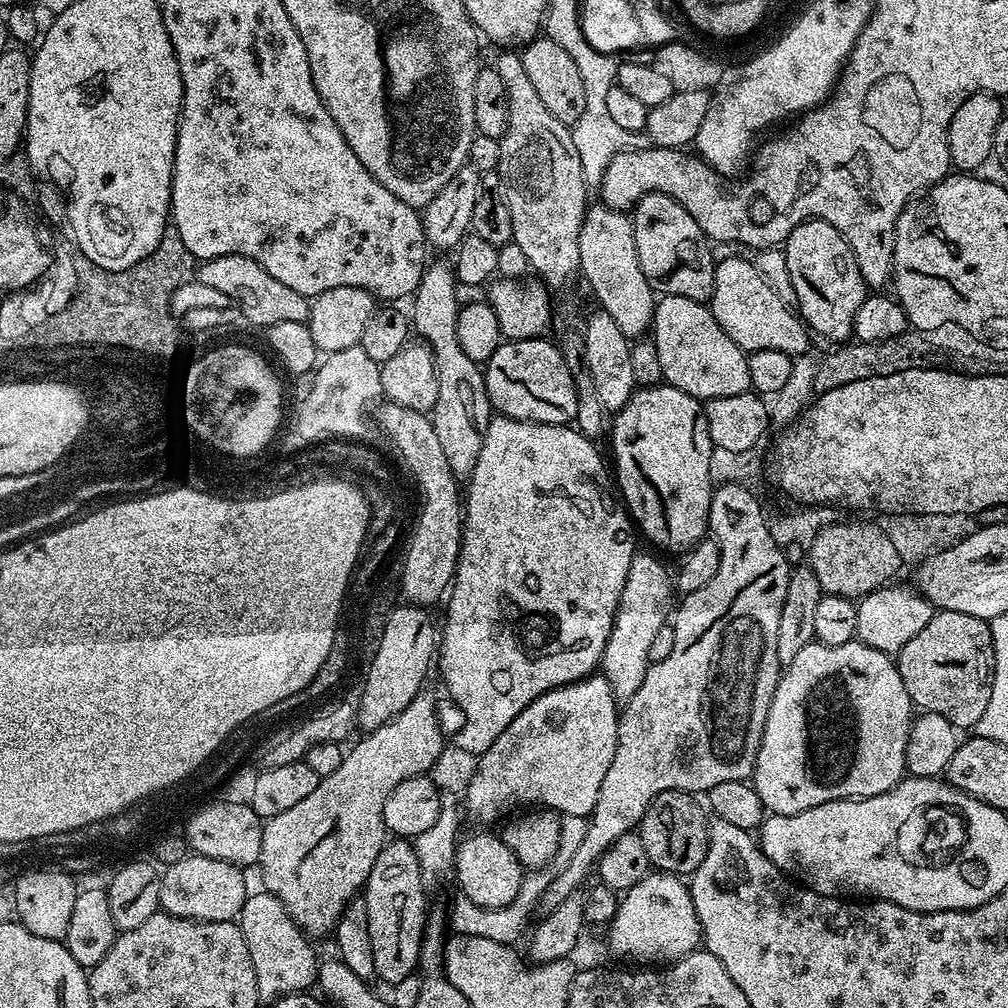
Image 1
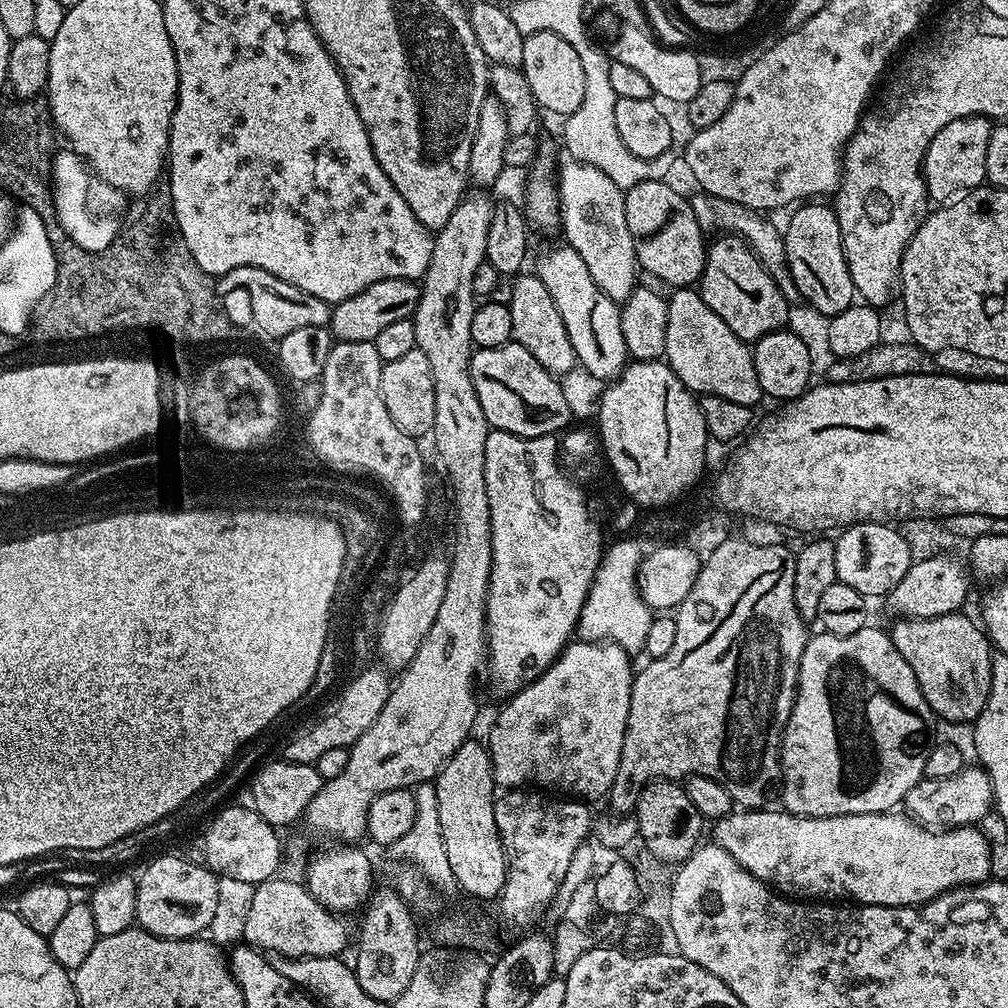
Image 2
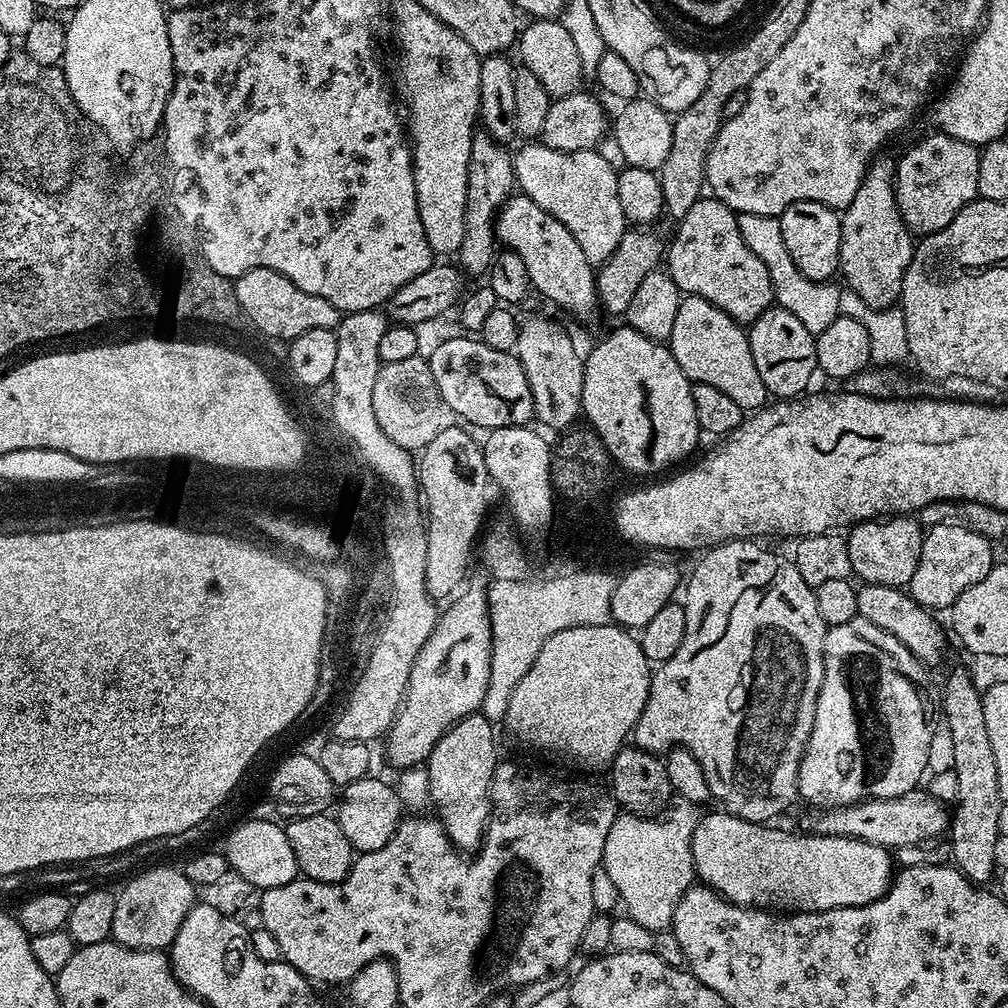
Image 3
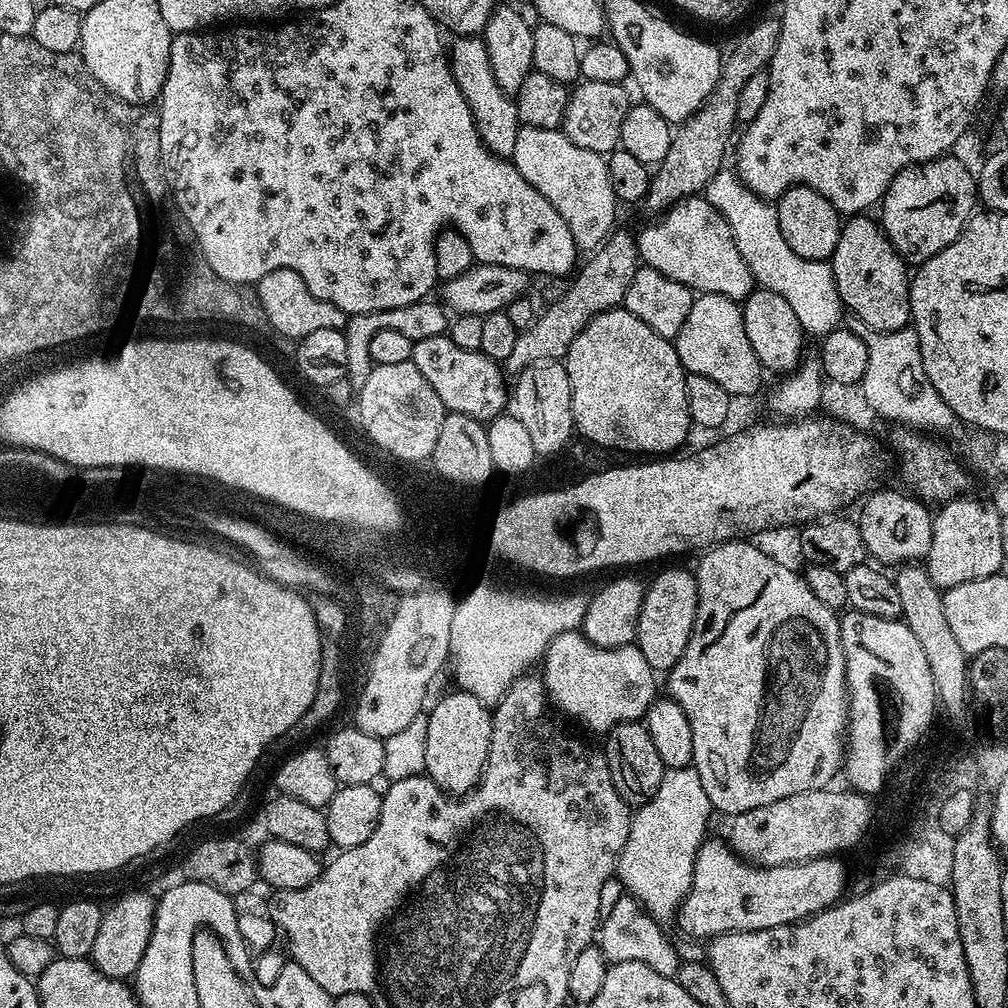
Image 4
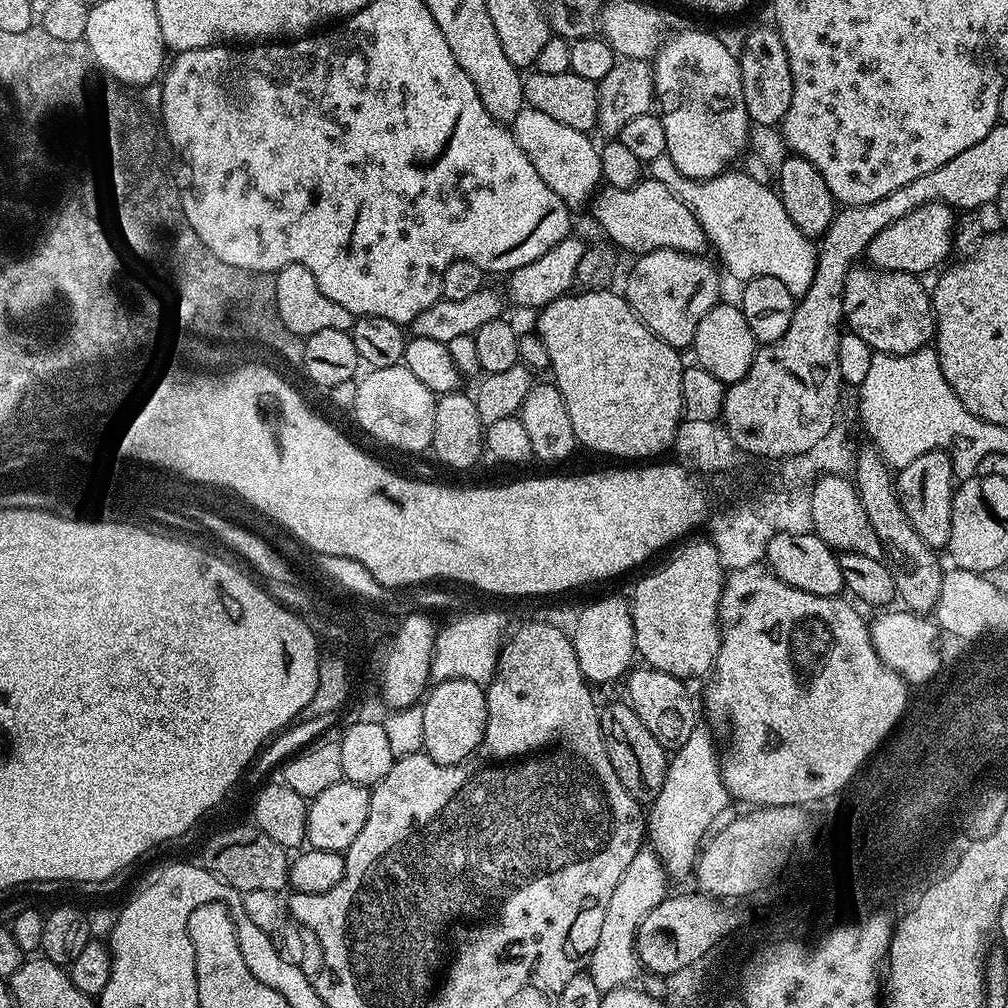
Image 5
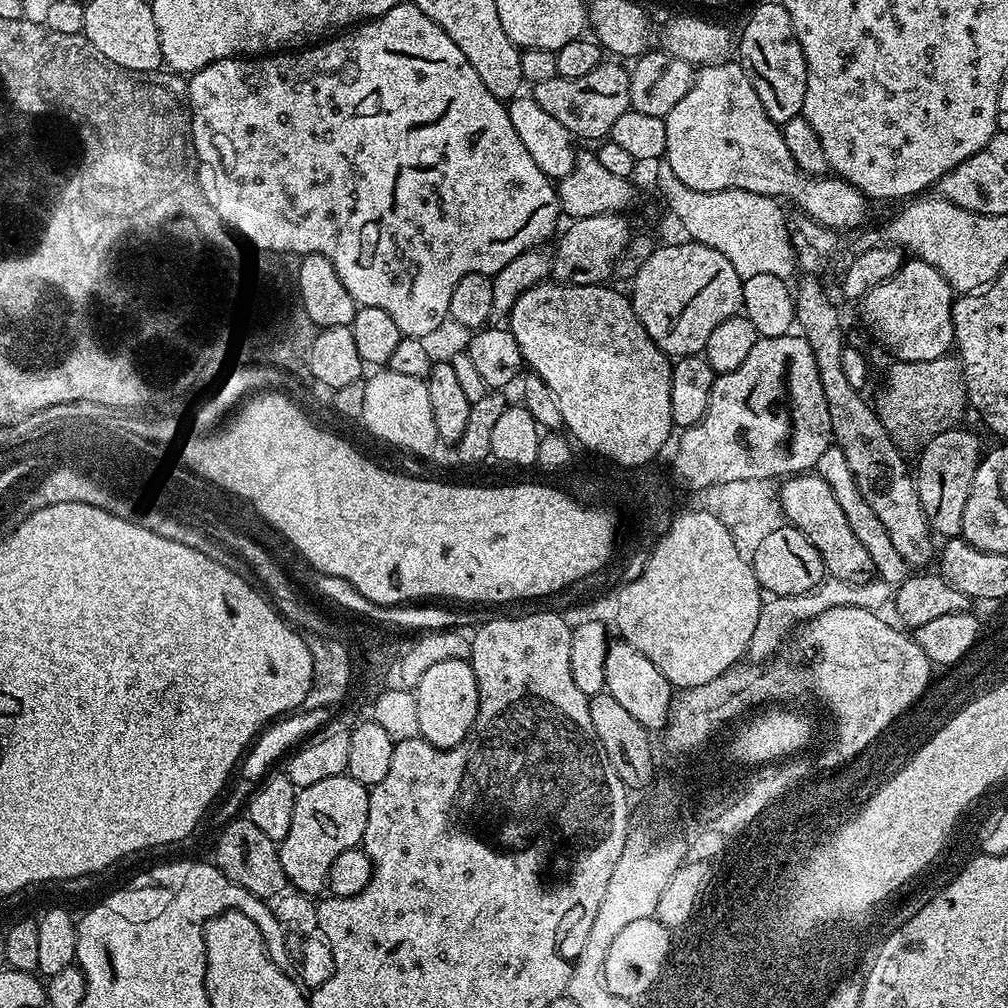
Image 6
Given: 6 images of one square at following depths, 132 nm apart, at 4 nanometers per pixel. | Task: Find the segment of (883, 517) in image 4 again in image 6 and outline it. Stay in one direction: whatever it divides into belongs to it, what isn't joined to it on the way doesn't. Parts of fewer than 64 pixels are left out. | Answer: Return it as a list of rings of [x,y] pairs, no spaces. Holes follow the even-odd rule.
[[[953,426],[938,433],[924,444],[919,453],[920,461],[914,464],[914,479],[922,510],[928,526],[937,537],[959,537],[962,530],[962,513],[966,511],[966,498],[974,482],[974,470],[978,470],[982,459],[980,440],[961,426]]]

